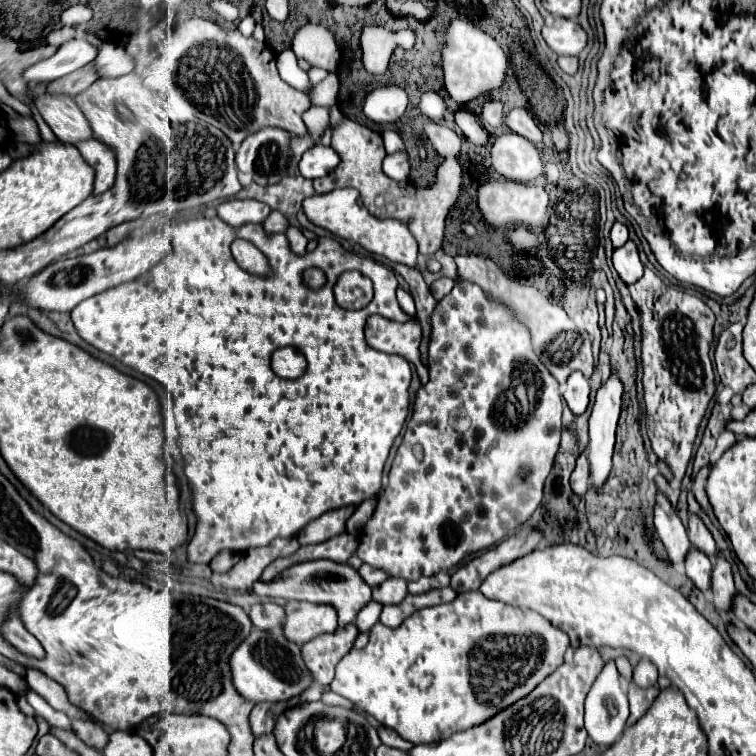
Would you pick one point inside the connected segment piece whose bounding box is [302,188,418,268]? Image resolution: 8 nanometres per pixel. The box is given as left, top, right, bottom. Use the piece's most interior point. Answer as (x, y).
(338, 211)

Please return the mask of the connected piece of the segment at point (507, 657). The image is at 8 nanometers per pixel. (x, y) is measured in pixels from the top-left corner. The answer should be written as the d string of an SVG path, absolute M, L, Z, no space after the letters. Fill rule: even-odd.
M464 592L458 594L454 602L414 612L398 628L388 628L380 622L374 624L370 642L362 650L352 648L338 662L330 690L348 698L358 708L372 714L382 726L396 730L412 744L446 740L454 732L482 724L496 712L530 694L562 664L568 644L568 636L540 614L488 600L480 592Z

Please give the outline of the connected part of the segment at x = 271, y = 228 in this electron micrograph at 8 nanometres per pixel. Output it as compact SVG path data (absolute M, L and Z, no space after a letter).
M274 210L274 212L262 222L262 226L266 228L266 232L276 234L276 232L284 232L284 230L288 228L288 220L284 218L284 214L280 214L280 212Z

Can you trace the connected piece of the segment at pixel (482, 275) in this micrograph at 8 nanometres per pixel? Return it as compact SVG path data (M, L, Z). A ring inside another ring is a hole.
M456 255L454 260L457 264L458 276L462 280L470 280L476 282L488 296L502 300L506 304L510 304L518 314L524 316L524 324L530 328L532 334L532 344L536 354L540 356L540 360L546 364L546 368L552 372L552 376L564 384L566 378L570 376L570 372L580 370L584 372L586 378L592 376L594 372L594 362L592 362L592 350L580 350L578 344L578 336L576 336L576 328L572 326L570 316L558 306L554 304L548 296L544 296L540 290L532 288L532 286L522 286L516 280L512 280L510 276L506 276L491 259L479 257L477 255Z

